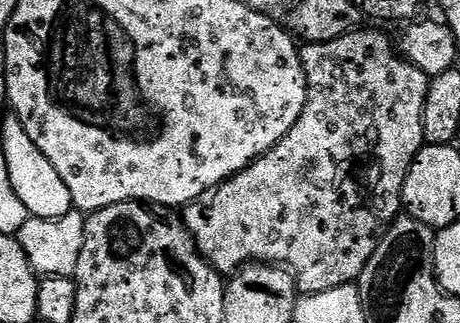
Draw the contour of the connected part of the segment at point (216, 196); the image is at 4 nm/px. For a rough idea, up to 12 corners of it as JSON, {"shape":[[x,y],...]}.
{"shape":[[381,28],[301,46],[306,106],[181,210],[217,273],[354,285],[432,78]]}

